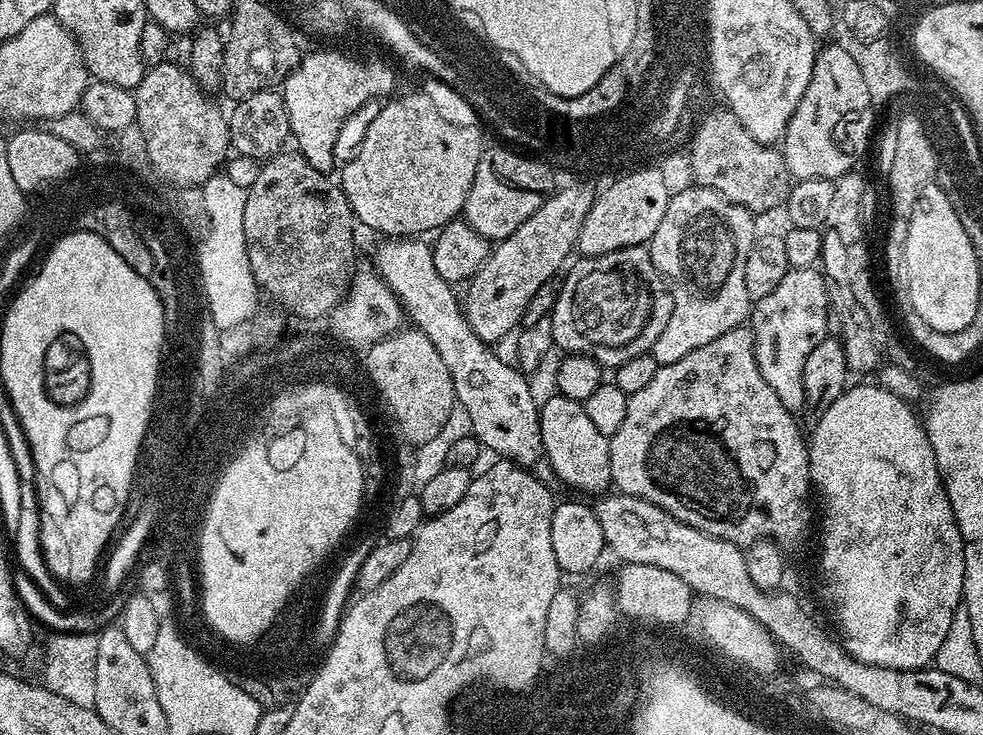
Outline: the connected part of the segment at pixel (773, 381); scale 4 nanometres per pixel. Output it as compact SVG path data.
M819 267L791 269L782 282L778 282L766 298L755 301L751 309L750 327L758 370L762 370L762 378L770 382L774 394L782 398L782 406L790 413L803 409L802 366L806 366L806 354L828 335L828 310L828 283Z

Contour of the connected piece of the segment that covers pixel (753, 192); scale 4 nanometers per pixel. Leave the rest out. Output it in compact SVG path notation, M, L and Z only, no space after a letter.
M720 106L699 117L690 136L692 176L697 185L722 194L730 202L747 208L753 214L768 212L785 203L790 177L781 149L758 142L727 107Z

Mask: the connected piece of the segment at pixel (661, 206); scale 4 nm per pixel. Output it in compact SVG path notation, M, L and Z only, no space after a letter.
M640 168L629 176L628 173L621 175L616 187L598 198L591 212L586 214L576 248L582 250L584 256L601 256L635 244L647 245L654 230L658 230L658 222L662 222L662 214L666 214L669 195L670 187L656 168Z

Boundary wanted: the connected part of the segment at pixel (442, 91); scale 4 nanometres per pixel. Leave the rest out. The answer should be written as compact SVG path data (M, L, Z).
M438 79L424 81L425 84L401 96L393 95L384 102L389 104L377 110L360 140L360 149L345 162L338 177L355 219L376 232L384 232L380 234L388 238L416 238L428 234L424 232L432 234L457 219L463 213L466 194L470 194L478 162L486 147L483 130L472 124L477 122L478 115L466 98Z

